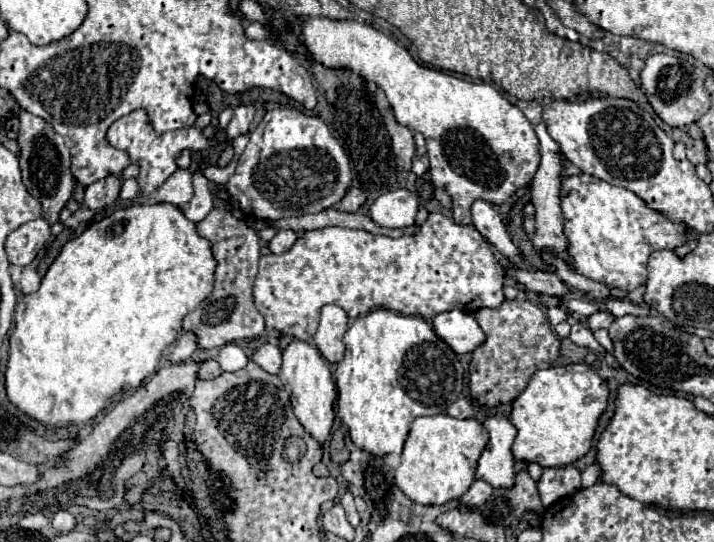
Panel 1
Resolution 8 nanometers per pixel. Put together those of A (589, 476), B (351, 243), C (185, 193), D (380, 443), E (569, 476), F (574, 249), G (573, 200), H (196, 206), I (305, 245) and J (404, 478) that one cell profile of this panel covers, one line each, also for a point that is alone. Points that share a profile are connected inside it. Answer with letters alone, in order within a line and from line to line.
A
B I
C
D
E
F G
H
J

